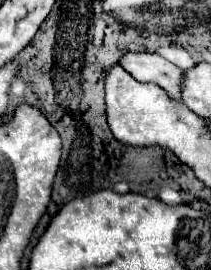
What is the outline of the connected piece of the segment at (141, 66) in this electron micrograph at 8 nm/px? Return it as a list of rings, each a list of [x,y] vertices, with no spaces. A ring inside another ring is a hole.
[[[127,52],[119,60],[119,66],[127,70],[137,82],[159,84],[173,100],[181,100],[183,70],[179,70],[169,60],[147,52]]]

